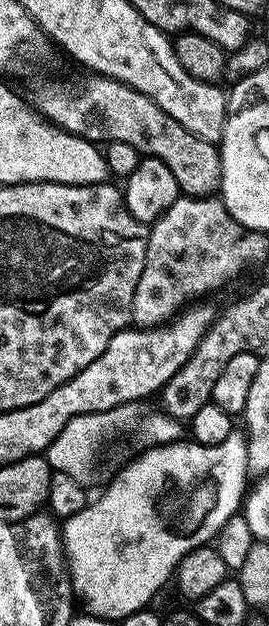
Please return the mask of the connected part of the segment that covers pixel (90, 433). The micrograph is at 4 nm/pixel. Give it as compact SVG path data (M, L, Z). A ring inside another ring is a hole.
M128 401L124 405L98 413L85 413L84 416L73 417L60 430L60 435L44 452L51 471L68 474L83 486L91 486L100 478L100 456L104 448L128 440L136 452L154 446L166 446L179 441L184 434L184 424L166 411L150 410L144 402Z

